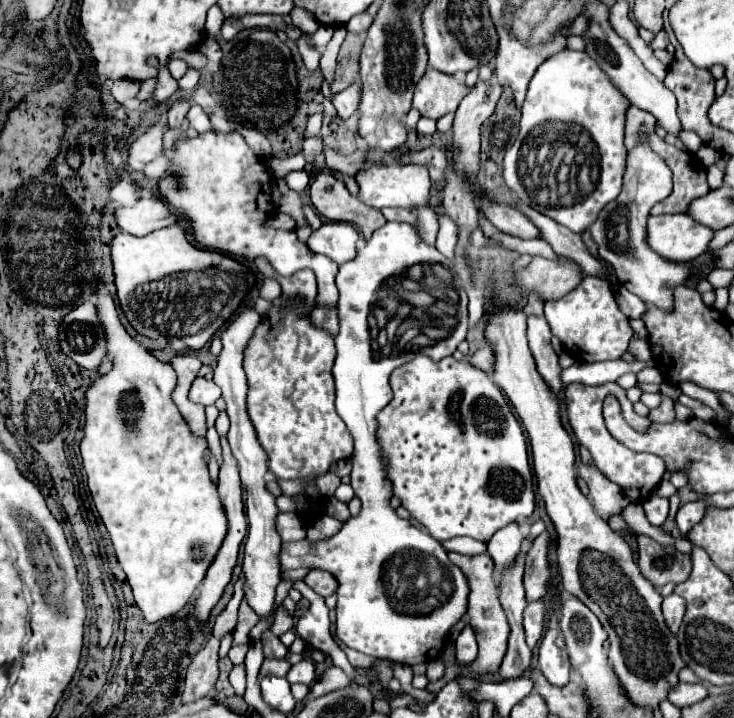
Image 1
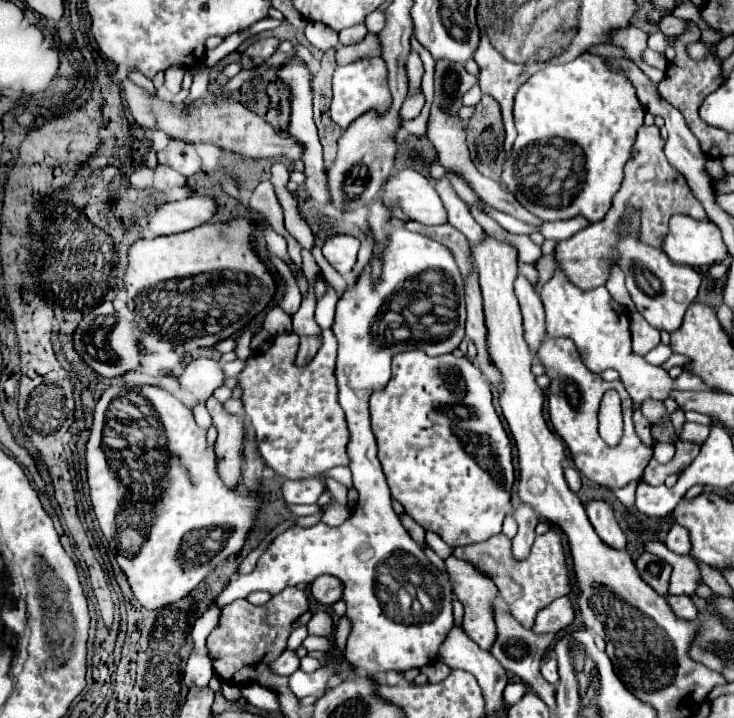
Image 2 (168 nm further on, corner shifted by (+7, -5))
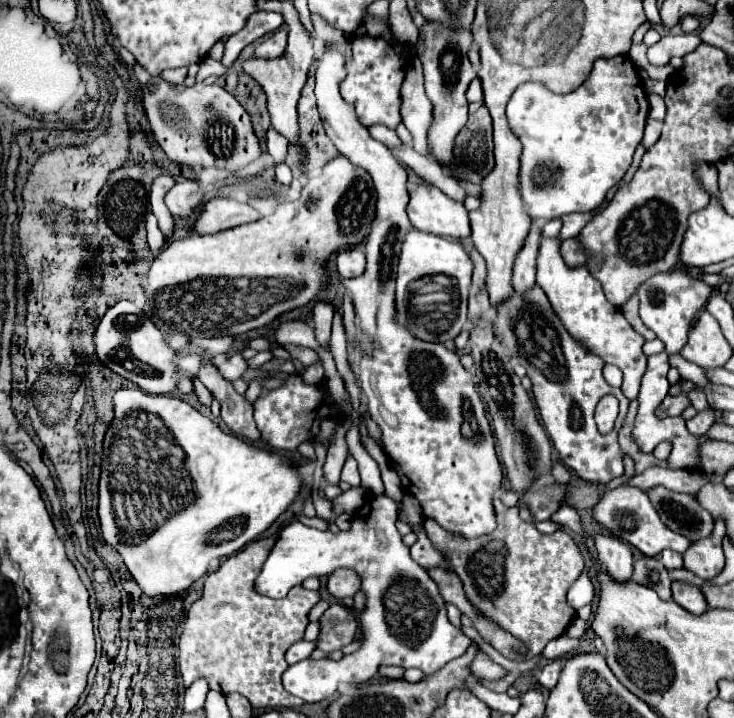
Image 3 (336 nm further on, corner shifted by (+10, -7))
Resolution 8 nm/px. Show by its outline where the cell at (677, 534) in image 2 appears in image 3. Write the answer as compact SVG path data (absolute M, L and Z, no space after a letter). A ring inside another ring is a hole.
M664 549L660 553L660 559L662 559L662 563L664 563L666 569L678 569L678 567L682 567L682 555L676 553L676 551L672 551L672 549Z

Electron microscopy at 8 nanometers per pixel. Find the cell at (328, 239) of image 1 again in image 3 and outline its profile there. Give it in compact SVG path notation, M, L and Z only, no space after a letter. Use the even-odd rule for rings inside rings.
M358 245L346 247L346 249L338 251L338 255L336 255L336 269L346 279L364 273L364 263L366 263L364 251Z

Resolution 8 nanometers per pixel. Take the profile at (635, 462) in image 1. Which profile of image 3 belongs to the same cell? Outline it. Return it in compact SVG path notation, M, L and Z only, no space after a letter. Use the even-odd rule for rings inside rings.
M534 287L528 291L528 295L524 295L524 299L514 293L512 299L504 303L504 307L498 307L494 331L496 337L506 345L508 353L526 367L528 377L532 379L532 391L540 409L540 417L564 465L590 483L606 485L608 481L622 477L624 455L618 445L618 431L624 423L630 401L624 397L622 389L610 387L604 381L604 361L600 361L596 355L588 355L588 351L578 347L580 343L576 343L568 331L564 331L544 291ZM606 393L614 393L618 397L620 415L618 427L608 435L600 435L594 423L594 409Z

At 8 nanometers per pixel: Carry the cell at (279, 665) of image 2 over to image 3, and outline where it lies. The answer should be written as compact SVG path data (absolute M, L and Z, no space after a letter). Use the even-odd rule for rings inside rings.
M296 641L294 645L290 645L290 649L286 651L286 663L294 665L306 657L310 657L310 653L314 651L314 641Z

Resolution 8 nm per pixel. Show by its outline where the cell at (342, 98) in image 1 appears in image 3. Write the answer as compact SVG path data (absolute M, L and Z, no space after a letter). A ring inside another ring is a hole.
M364 15L362 27L352 35L350 41L352 41L352 59L346 61L346 77L340 83L340 95L346 103L354 105L356 117L364 127L386 125L386 127L394 129L400 123L400 113L398 113L398 109L400 109L400 85L404 81L404 67L406 67L406 59L402 55L404 45L396 43L390 37L388 21L380 21L380 19L374 19L370 15Z

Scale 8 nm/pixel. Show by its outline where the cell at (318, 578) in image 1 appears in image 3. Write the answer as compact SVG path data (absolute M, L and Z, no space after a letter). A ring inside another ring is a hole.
M336 569L330 577L328 577L328 593L342 601L346 597L354 597L360 591L360 577L356 575L356 571L348 571L348 569Z

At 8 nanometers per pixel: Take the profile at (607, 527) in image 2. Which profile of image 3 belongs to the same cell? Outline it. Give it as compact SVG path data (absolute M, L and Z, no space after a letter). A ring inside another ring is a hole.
M604 533L594 535L594 543L606 571L616 579L630 579L632 563L634 563L630 547L622 539Z

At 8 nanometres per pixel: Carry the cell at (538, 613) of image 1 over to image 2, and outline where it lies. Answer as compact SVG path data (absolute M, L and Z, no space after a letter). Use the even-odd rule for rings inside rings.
M559 597L549 607L539 611L537 623L533 627L535 633L549 633L549 631L561 631L569 627L575 619L575 605L571 597Z

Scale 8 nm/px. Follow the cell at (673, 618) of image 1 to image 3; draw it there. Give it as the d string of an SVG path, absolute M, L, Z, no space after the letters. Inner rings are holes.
M678 581L672 583L672 599L686 611L692 611L694 615L702 615L708 609L708 603L704 601L704 595L700 589Z

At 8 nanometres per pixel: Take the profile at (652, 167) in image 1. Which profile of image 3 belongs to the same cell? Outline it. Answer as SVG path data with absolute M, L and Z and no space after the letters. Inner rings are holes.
M672 269L666 273L656 273L650 279L646 279L636 295L640 297L640 319L648 329L656 333L660 341L666 345L666 353L680 353L688 339L688 329L698 313L698 309L708 301L712 287L706 285L700 279L694 279L682 269Z

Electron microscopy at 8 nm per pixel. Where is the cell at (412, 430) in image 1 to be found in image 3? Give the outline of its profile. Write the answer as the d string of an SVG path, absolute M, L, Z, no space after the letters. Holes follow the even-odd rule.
M326 47L322 59L318 61L318 71L316 71L316 99L318 99L318 109L320 109L326 135L332 139L332 143L344 157L348 157L354 165L364 167L372 175L374 187L378 193L376 217L372 221L372 229L368 237L364 239L366 271L354 279L344 281L348 291L352 293L358 327L362 329L364 339L374 345L372 359L362 359L360 371L358 371L358 381L368 401L368 413L370 413L370 419L380 427L380 441L382 441L384 453L388 455L390 463L394 463L394 469L398 477L402 479L404 491L420 503L424 517L434 519L442 529L454 535L460 535L464 539L488 535L496 529L496 511L494 511L492 501L502 491L502 465L498 461L494 435L486 419L484 401L472 381L472 373L462 367L456 351L448 351L440 343L424 343L416 339L410 331L404 331L404 327L394 323L394 315L396 315L394 313L394 279L396 279L398 255L400 255L400 245L404 241L404 235L410 229L410 221L406 217L408 173L396 161L396 157L382 143L372 139L368 129L364 129L358 123L352 111L352 105L344 103L344 99L340 97L340 91L338 91L340 79L344 79L344 55L334 47Z

